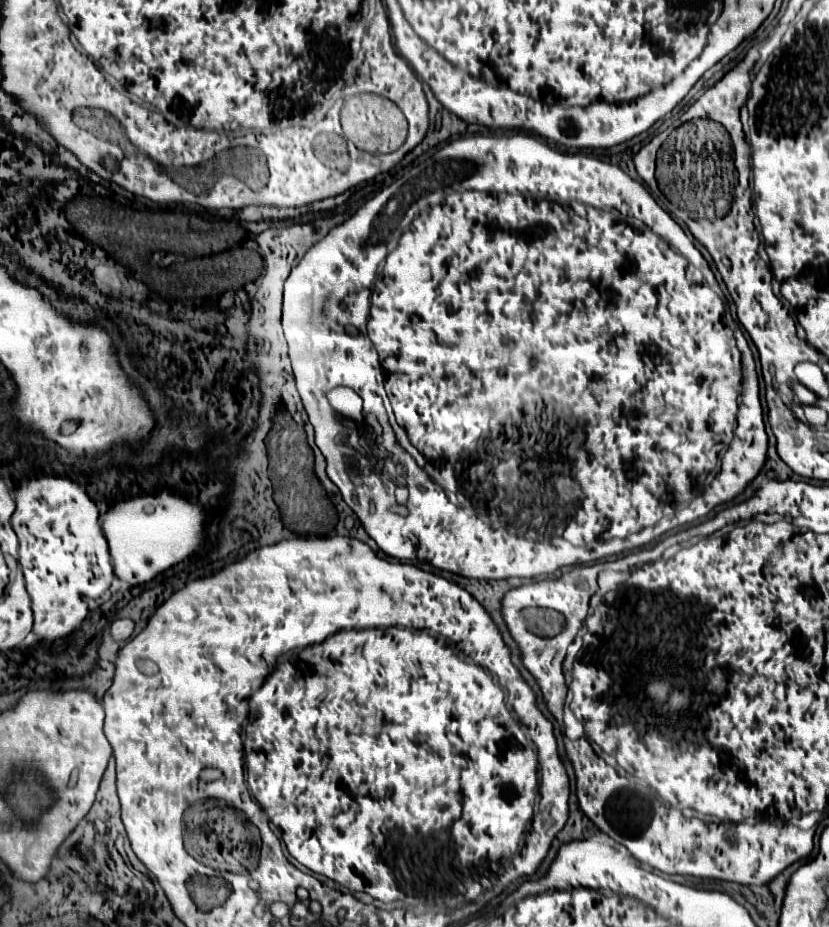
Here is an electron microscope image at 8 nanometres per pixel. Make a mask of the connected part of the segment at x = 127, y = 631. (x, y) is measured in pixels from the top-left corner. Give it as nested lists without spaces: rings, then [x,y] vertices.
[[[116,619],[110,625],[110,637],[114,641],[128,639],[132,635],[132,631],[134,631],[134,621],[130,621],[130,619]]]

